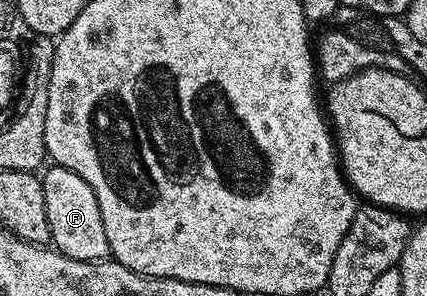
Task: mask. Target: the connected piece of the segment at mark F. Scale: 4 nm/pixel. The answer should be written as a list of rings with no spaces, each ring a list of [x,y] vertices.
[[[50,165],[44,173],[40,179],[52,245],[61,254],[75,260],[99,262],[108,259],[107,232],[103,232],[103,216],[99,212],[99,200],[95,192],[78,174],[62,166]]]

